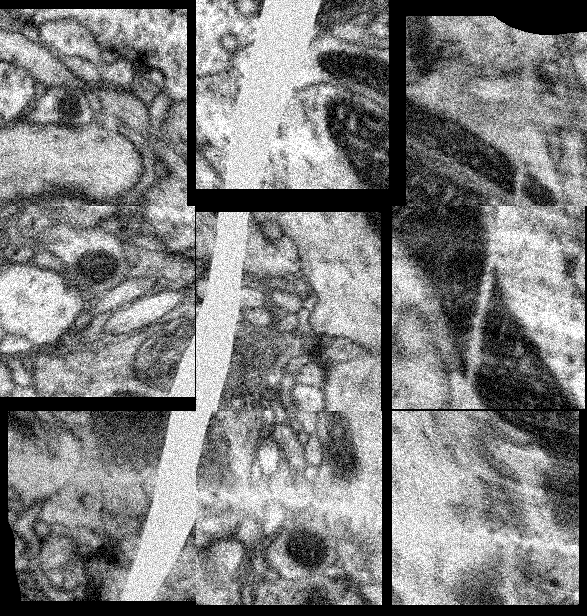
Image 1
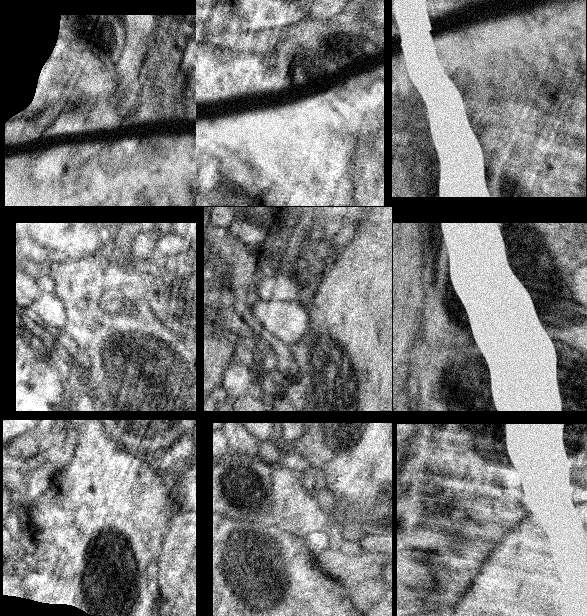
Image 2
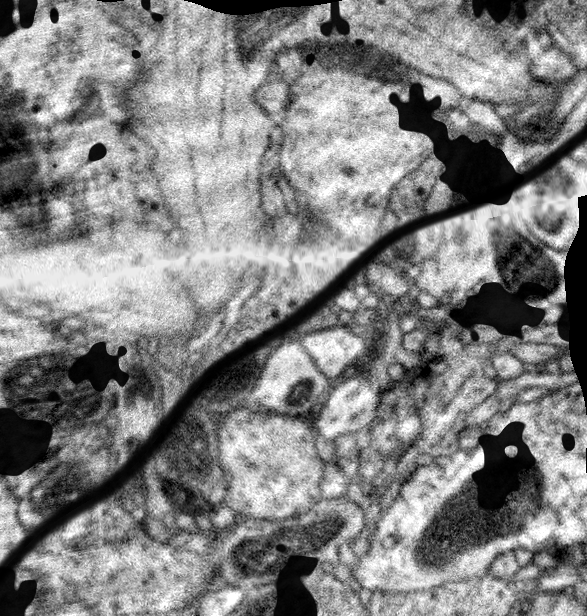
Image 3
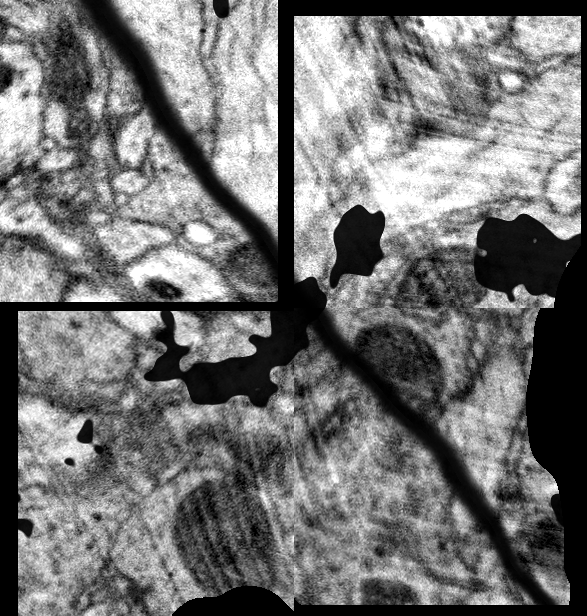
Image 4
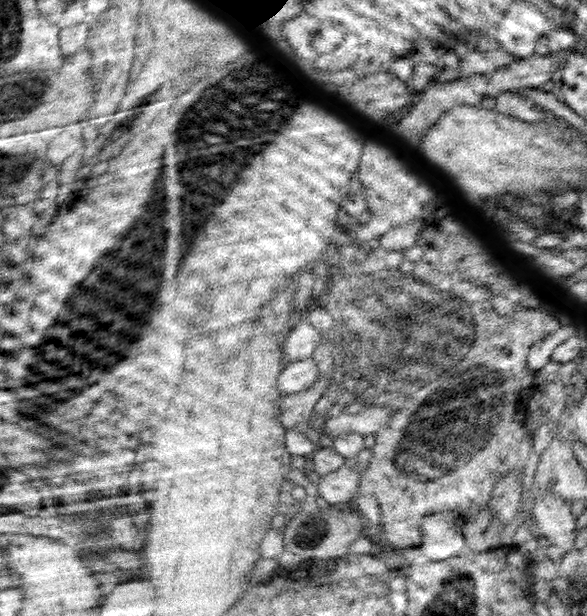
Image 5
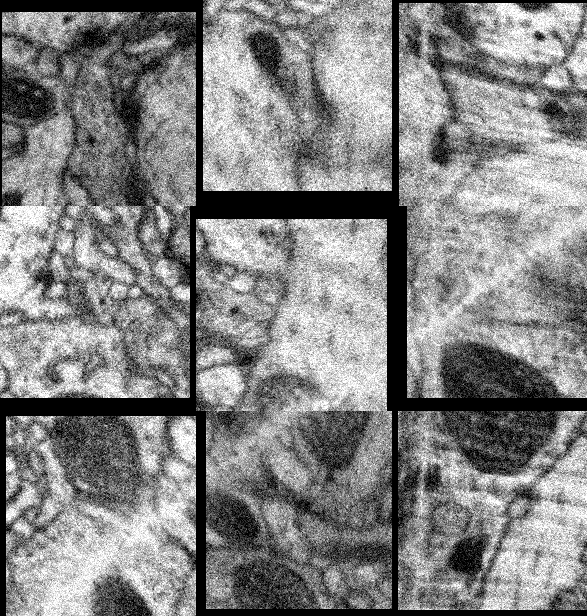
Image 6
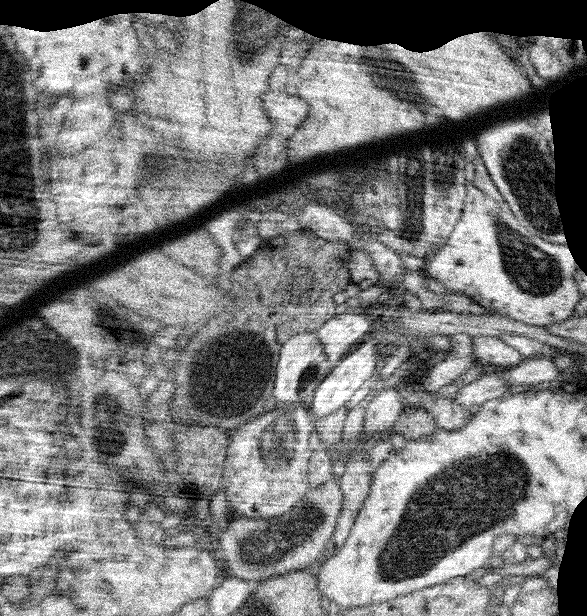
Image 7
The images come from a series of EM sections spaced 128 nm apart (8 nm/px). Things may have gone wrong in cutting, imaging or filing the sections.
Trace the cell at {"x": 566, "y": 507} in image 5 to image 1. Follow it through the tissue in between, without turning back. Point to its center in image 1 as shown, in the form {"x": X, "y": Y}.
{"x": 58, "y": 548}

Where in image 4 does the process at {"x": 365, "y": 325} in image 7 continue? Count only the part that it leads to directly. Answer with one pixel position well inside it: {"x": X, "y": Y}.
{"x": 124, "y": 239}

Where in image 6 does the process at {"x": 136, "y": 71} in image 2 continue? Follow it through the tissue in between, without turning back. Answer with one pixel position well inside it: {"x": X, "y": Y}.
{"x": 4, "y": 226}

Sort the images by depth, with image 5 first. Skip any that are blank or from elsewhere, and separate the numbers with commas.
5, 1, 2, 6, 4, 3, 7

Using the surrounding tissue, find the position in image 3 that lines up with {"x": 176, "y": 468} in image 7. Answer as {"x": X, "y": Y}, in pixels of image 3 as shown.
{"x": 169, "y": 462}

